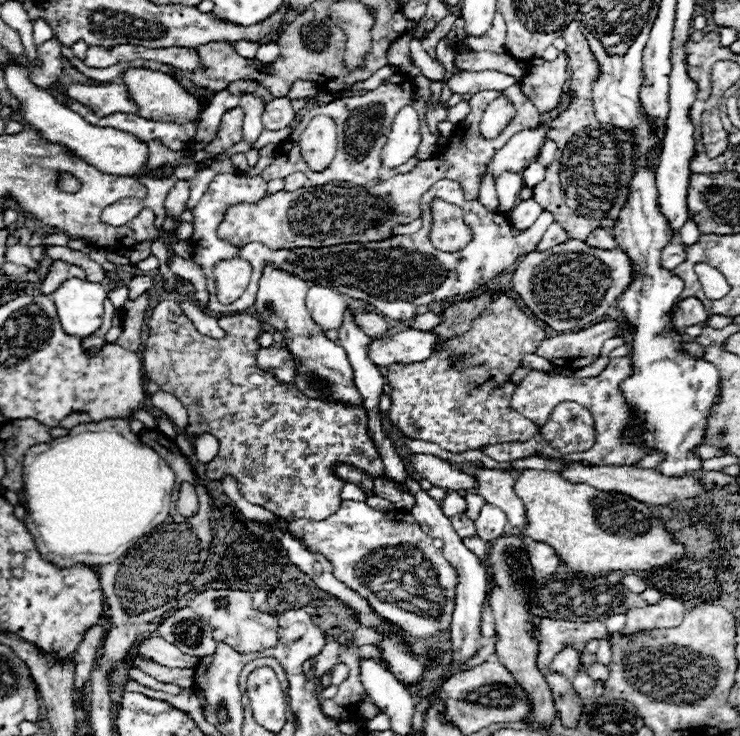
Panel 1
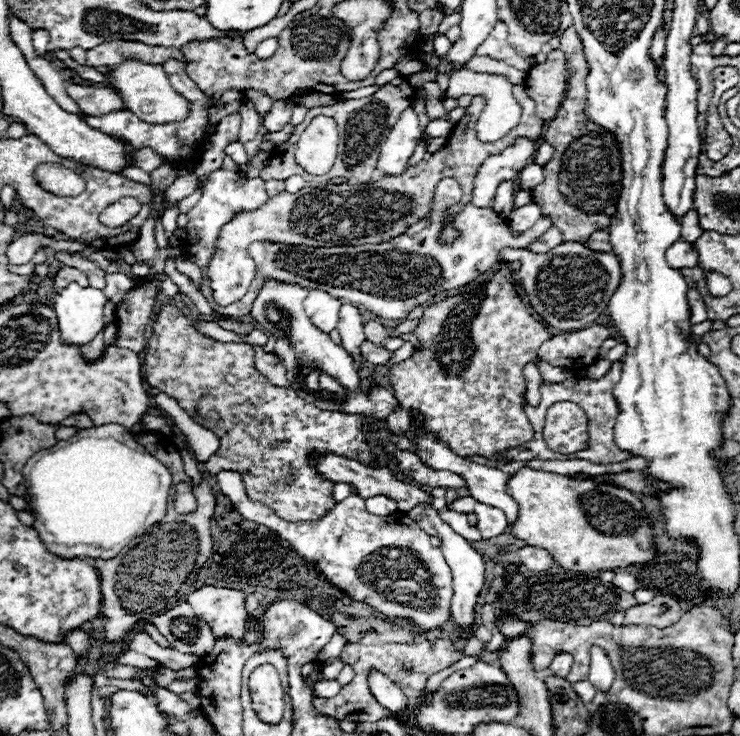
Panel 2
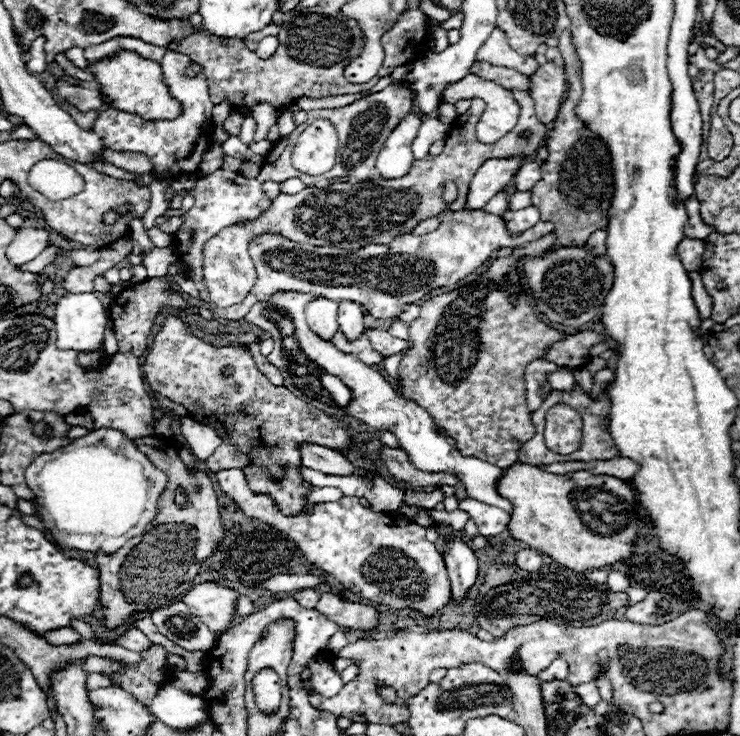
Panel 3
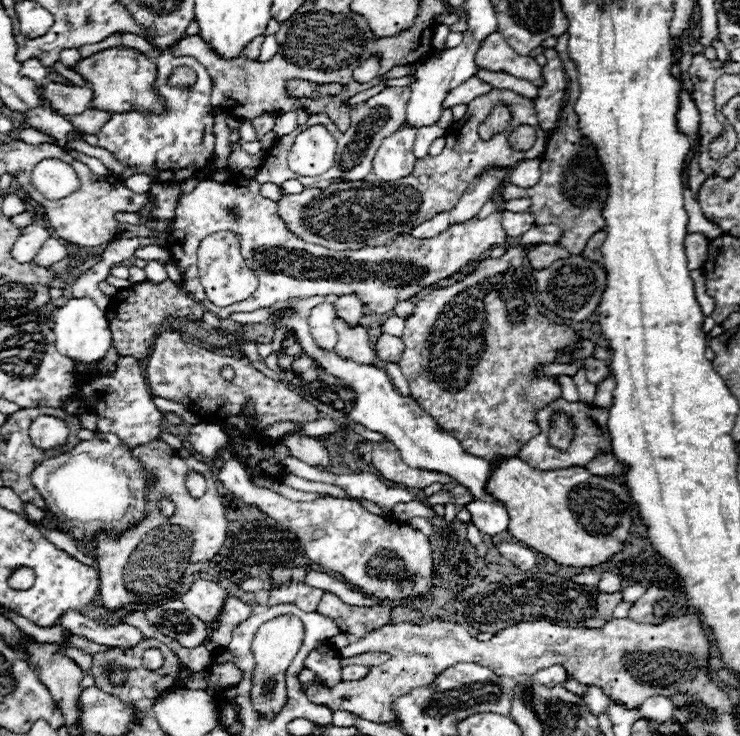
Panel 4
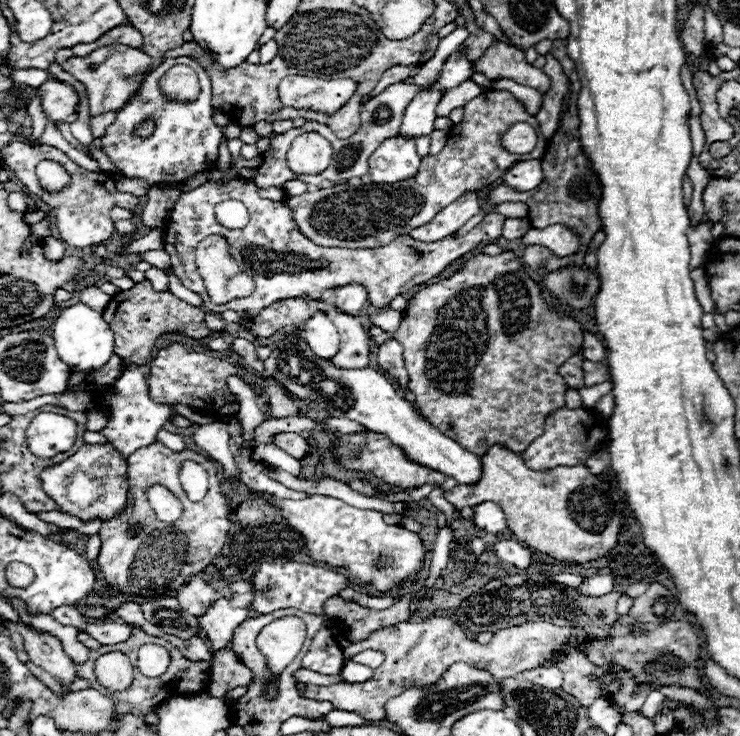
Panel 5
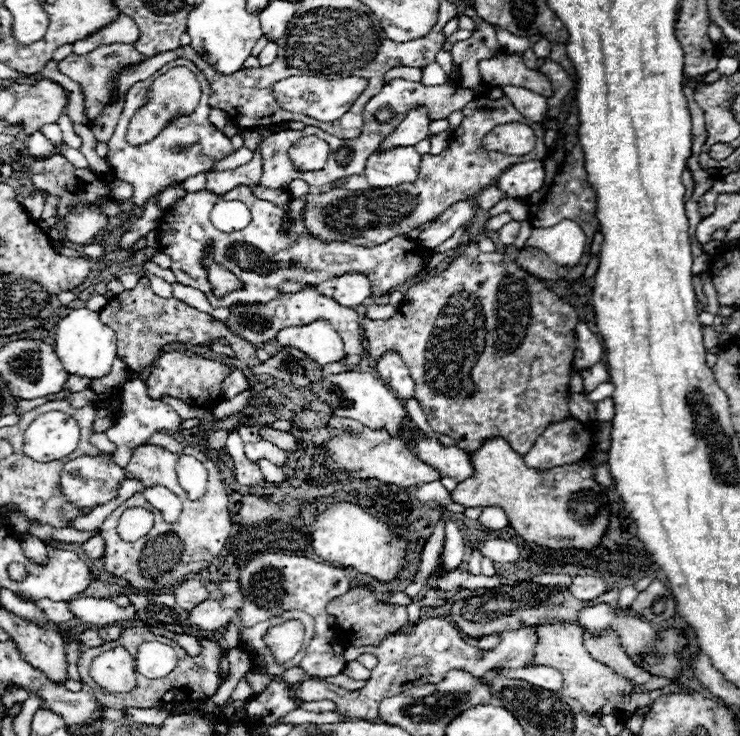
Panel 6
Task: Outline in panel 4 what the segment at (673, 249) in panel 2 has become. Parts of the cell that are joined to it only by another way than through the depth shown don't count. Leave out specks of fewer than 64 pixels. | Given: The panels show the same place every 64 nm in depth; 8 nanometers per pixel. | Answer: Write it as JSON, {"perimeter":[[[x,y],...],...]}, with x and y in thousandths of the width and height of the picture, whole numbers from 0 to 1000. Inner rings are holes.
{"perimeter":[[[930,318],[924,326],[924,340],[927,340],[927,356],[932,367],[949,364],[957,342],[957,323],[951,318]]]}

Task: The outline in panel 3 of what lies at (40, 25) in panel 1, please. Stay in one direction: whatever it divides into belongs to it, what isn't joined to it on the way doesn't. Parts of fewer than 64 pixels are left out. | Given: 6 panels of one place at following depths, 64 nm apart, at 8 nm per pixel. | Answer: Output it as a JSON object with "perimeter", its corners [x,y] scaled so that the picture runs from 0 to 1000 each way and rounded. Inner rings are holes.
{"perimeter":[[[51,49],[51,52],[46,54],[46,73],[38,73],[38,95],[46,98],[46,101],[59,98],[59,92],[62,92],[59,60],[62,60],[62,52],[59,52],[59,49]]]}

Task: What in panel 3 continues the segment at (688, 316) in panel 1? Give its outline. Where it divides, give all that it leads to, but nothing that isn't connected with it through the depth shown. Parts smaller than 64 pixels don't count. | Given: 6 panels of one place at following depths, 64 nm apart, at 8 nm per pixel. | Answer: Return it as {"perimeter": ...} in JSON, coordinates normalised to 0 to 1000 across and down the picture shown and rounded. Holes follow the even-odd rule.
{"perimeter":[[[941,370],[932,372],[932,380],[935,380],[935,405],[938,405],[938,413],[943,418],[946,435],[954,435],[954,432],[959,432],[959,421],[962,421],[962,410],[957,408],[959,402],[949,391],[949,380],[946,380],[946,375]]]}

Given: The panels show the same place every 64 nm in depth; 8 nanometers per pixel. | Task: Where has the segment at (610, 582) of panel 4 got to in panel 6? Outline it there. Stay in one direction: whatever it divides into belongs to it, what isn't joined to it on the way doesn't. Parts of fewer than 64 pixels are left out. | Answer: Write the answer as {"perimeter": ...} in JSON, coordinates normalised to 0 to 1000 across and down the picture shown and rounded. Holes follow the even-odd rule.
{"perimeter":[[[778,783],[776,793],[770,796],[770,804],[784,815],[800,815],[819,804],[819,791],[803,783]]]}

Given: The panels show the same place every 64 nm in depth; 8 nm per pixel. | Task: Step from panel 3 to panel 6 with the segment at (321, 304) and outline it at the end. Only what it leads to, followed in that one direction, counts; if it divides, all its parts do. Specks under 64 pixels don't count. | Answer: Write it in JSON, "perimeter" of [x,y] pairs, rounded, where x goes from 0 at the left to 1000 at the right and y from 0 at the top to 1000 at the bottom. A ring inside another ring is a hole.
{"perimeter":[[[424,435],[414,443],[400,443],[395,451],[378,448],[373,457],[378,470],[397,470],[414,478],[432,497],[454,492],[465,484],[465,470],[457,451],[441,435]]]}

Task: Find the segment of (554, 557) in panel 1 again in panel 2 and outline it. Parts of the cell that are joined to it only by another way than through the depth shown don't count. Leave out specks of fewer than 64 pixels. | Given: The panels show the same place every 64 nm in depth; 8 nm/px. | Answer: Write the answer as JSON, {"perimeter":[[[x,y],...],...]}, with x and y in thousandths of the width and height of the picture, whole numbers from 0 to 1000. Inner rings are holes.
{"perimeter":[[[708,742],[700,747],[700,755],[703,755],[705,766],[719,777],[735,777],[735,774],[746,772],[746,766],[749,766],[746,753],[727,742]]]}

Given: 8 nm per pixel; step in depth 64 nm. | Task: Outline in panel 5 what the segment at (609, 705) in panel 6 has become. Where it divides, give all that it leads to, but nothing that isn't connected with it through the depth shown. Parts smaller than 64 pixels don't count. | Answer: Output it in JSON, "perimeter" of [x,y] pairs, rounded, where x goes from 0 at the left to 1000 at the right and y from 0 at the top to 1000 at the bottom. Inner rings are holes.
{"perimeter":[[[773,883],[762,899],[751,899],[749,905],[759,908],[759,913],[762,913],[759,938],[778,946],[786,959],[797,959],[805,946],[819,946],[814,940],[814,935],[808,932],[808,927],[795,924],[797,913],[814,913],[814,910],[800,905],[786,886]]]}

